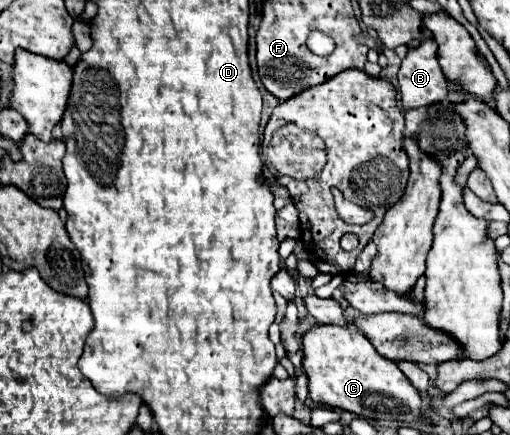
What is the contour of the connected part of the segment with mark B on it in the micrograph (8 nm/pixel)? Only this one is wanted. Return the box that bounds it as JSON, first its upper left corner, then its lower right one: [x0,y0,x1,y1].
[397,40,449,110]

